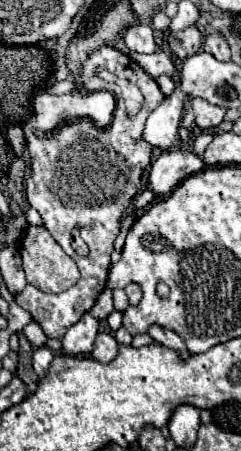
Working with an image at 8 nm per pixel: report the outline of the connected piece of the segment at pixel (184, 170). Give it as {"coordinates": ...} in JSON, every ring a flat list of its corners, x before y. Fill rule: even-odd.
{"coordinates":[[172,148,162,152,150,166,148,174,148,190,156,196,170,194,184,178,196,174,206,164,192,152,182,148]]}

